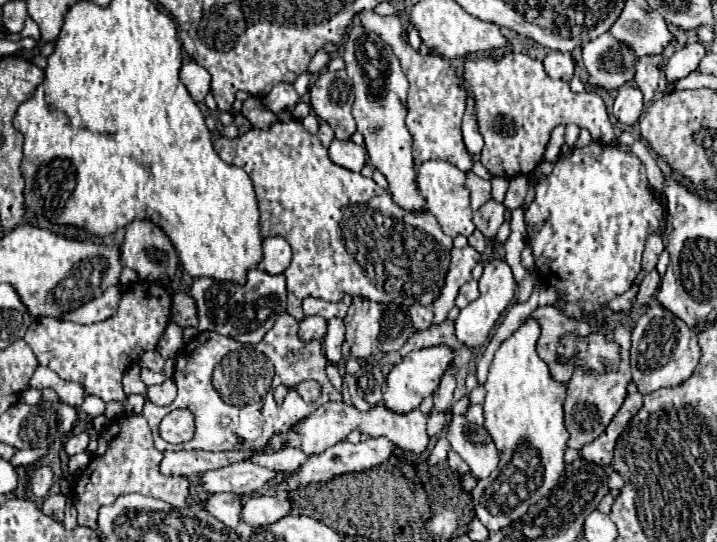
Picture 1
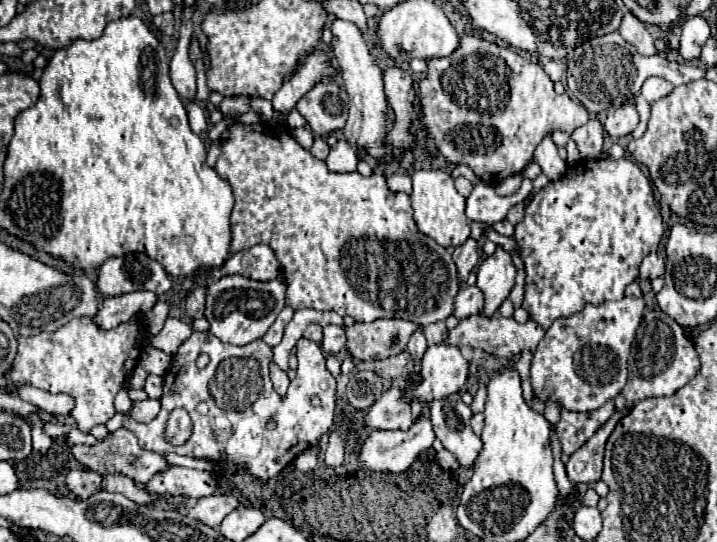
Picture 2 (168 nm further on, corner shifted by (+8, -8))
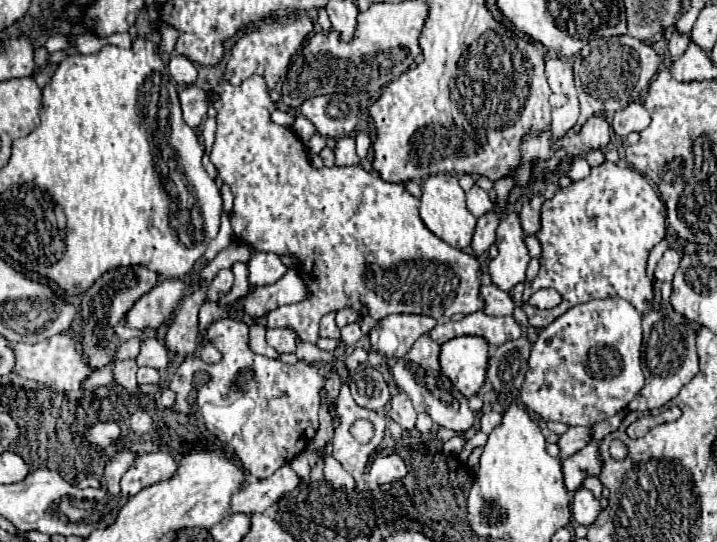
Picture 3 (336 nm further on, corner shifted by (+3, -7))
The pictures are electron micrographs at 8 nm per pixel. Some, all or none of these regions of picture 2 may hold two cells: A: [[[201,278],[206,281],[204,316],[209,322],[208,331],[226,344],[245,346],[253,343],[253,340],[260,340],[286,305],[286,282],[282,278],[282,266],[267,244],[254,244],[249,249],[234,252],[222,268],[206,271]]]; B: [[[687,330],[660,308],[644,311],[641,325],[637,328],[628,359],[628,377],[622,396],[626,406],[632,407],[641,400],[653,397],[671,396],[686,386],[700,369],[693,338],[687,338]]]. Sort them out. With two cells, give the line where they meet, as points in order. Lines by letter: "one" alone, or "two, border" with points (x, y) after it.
A: two, border (281, 275), (273, 279), (260, 281), (233, 273), (209, 278), (206, 281)
B: one

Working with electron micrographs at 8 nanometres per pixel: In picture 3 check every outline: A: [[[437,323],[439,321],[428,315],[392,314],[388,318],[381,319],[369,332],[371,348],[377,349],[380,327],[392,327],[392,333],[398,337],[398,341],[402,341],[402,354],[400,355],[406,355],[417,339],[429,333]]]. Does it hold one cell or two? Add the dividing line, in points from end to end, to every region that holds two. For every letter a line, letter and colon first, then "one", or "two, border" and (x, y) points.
A: one

